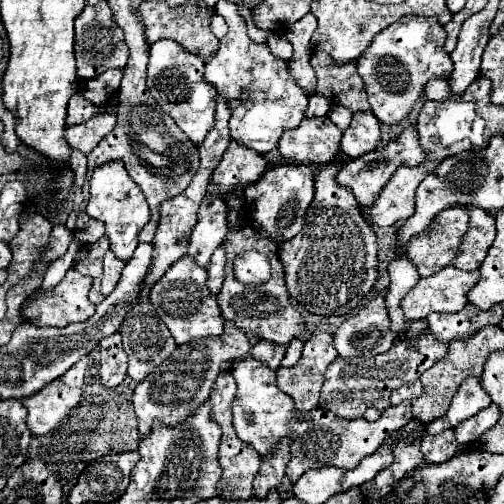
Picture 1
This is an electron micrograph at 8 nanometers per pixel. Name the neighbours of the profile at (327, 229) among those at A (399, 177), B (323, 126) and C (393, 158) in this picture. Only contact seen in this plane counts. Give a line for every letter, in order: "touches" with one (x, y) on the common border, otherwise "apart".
A: touches (364, 216)
B: touches (333, 159)
C: touches (346, 186)

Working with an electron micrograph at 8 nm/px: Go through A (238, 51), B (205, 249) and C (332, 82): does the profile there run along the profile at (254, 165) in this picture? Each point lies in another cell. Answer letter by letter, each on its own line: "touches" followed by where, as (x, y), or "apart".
A: touches (247, 146)
B: touches (216, 187)
C: apart

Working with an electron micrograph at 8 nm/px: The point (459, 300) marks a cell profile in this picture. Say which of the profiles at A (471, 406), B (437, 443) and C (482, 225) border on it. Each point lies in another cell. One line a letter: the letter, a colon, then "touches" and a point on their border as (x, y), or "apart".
A: apart
B: apart
C: touches (463, 269)

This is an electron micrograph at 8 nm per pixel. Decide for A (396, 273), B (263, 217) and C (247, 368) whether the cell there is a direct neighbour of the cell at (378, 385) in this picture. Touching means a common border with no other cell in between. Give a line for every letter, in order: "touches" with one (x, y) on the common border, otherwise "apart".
A: touches (413, 339)
B: apart
C: touches (337, 415)

